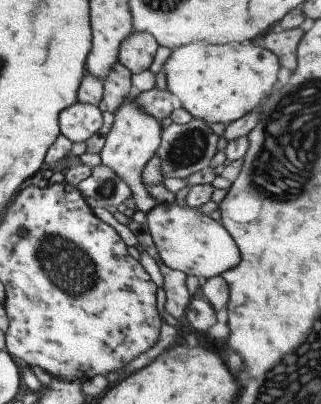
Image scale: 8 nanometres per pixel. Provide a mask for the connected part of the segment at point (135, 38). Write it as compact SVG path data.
M134 30L120 44L118 61L132 74L143 72L153 64L158 45L151 34Z

